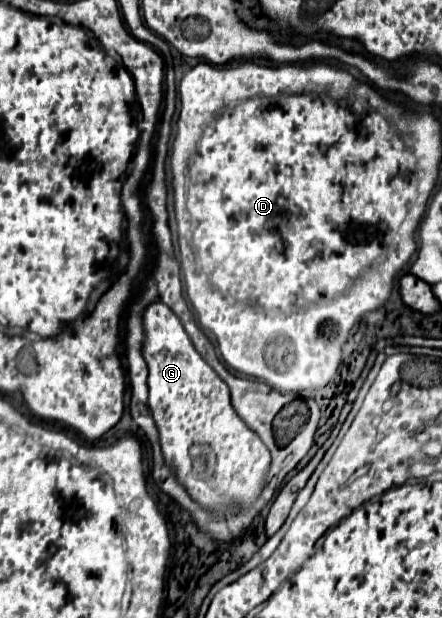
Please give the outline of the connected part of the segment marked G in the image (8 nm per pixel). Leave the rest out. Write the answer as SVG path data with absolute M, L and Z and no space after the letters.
M155 302L145 310L143 316L145 326L145 346L143 356L149 366L149 408L153 412L155 424L161 434L161 448L165 462L175 468L179 482L187 488L191 498L209 508L211 512L225 512L229 506L249 506L255 502L259 492L263 490L265 474L271 464L271 454L261 438L239 418L235 408L231 406L231 392L225 382L207 366L201 354L195 350L191 338L183 330L183 324L175 316L175 312Z

